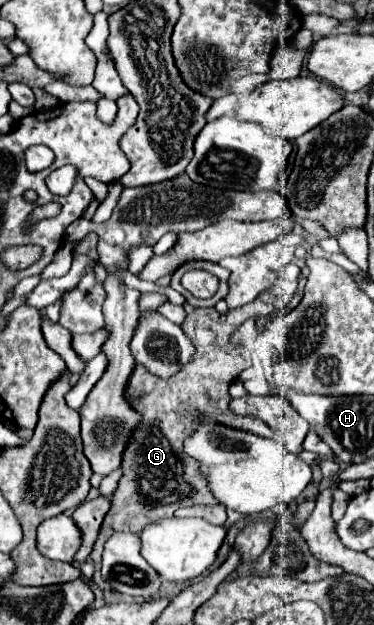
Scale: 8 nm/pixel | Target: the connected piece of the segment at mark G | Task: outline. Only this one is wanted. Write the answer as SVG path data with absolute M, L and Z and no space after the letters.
M289 264L287 268L283 268L275 286L261 294L261 298L269 298L269 304L257 298L237 310L229 310L227 314L221 314L215 308L195 308L191 304L185 304L187 318L181 328L193 342L195 354L175 376L159 378L145 370L145 366L135 364L125 386L125 400L133 406L135 412L141 414L141 422L139 428L131 432L131 438L123 450L123 476L111 496L111 508L103 520L101 532L89 556L95 564L101 562L103 544L109 534L117 530L139 534L149 522L157 518L171 518L177 508L193 504L215 504L215 498L209 492L205 478L201 478L197 464L183 452L183 440L193 428L197 428L197 422L201 422L201 418L213 418L215 422L225 422L225 426L249 430L265 438L275 436L273 430L259 418L237 416L229 406L233 400L229 394L229 384L245 368L251 366L249 352L245 348L233 346L231 336L247 318L255 314L271 314L285 308L297 290L297 276L297 264Z

